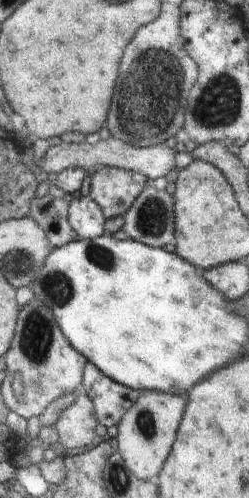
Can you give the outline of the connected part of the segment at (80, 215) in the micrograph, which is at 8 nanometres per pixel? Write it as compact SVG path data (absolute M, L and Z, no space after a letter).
M89 196L72 200L68 220L80 239L93 239L104 235L106 218L100 206Z

